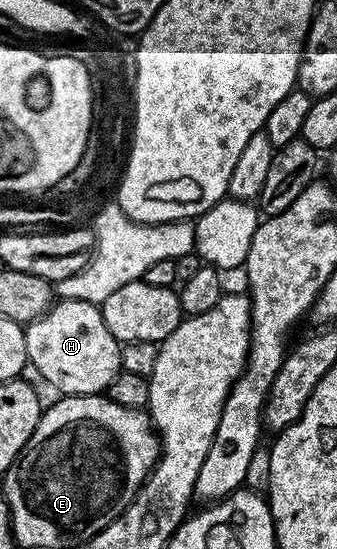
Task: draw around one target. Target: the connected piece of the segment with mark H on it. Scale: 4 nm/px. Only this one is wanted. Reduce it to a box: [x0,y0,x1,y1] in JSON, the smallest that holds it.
[24,300,121,395]

